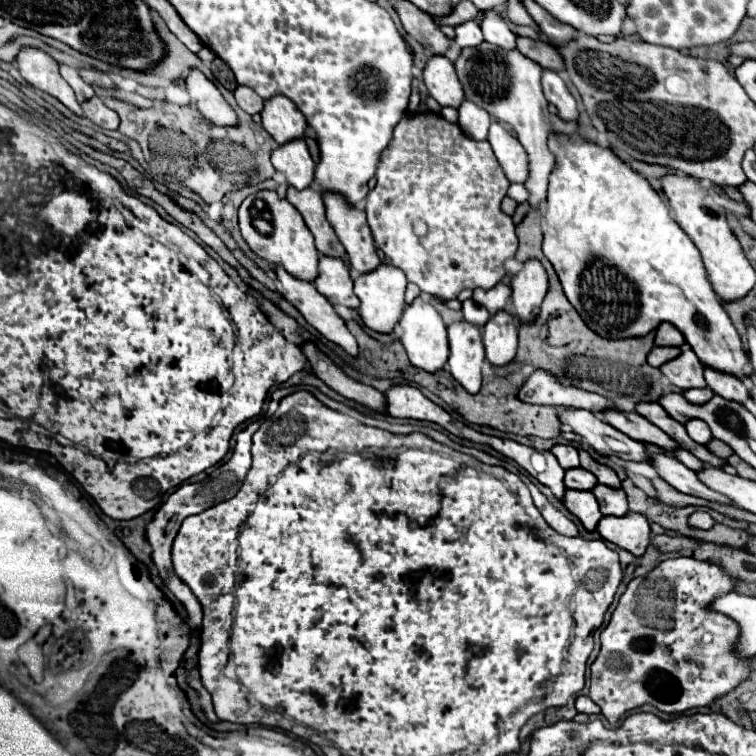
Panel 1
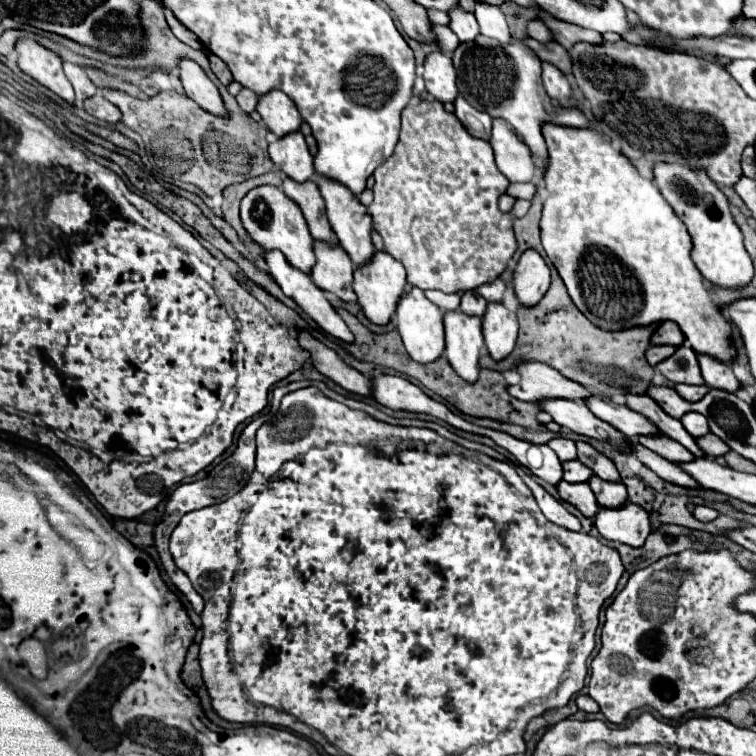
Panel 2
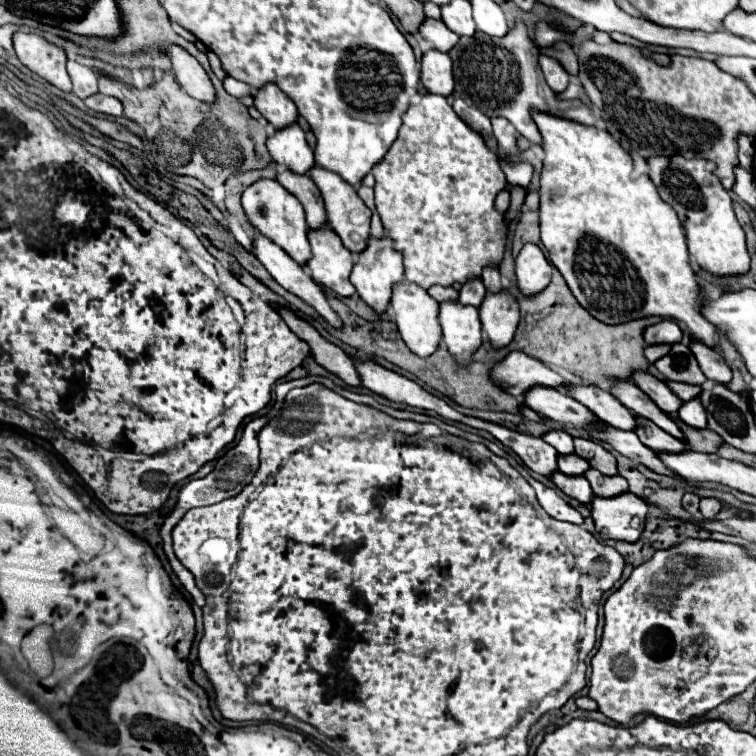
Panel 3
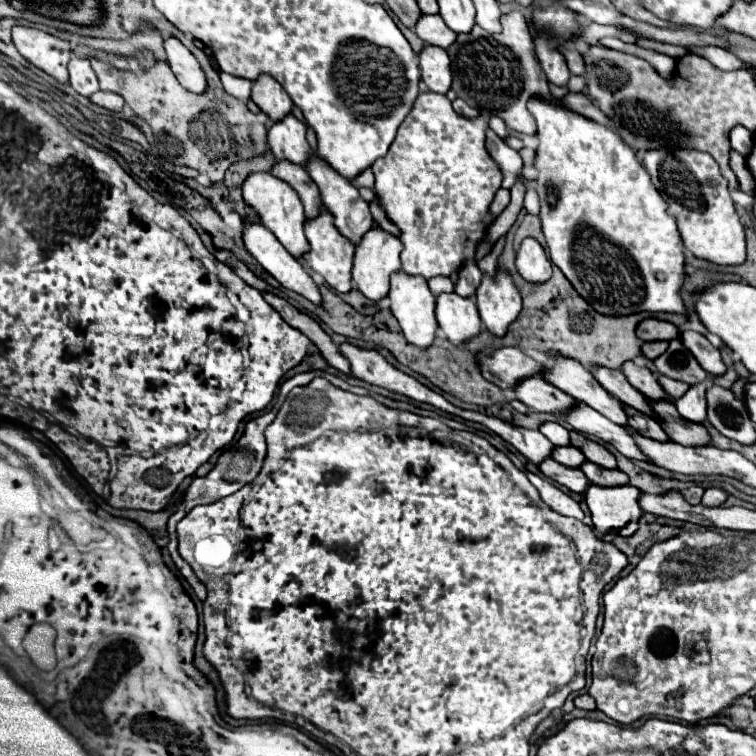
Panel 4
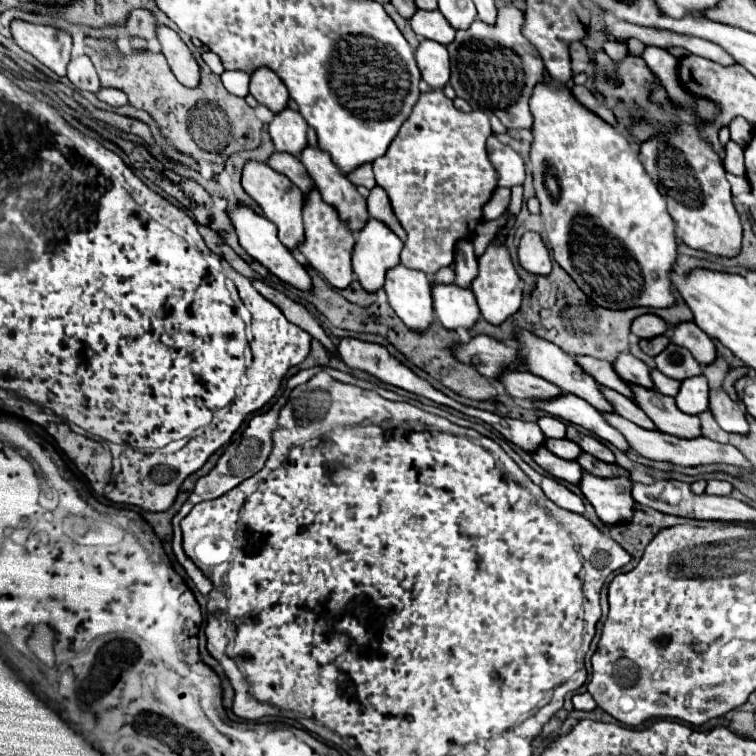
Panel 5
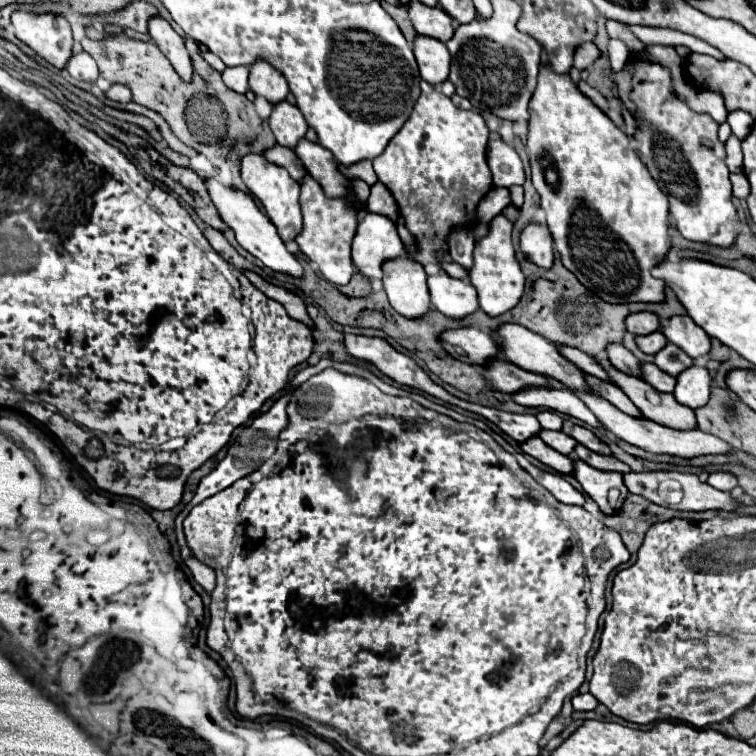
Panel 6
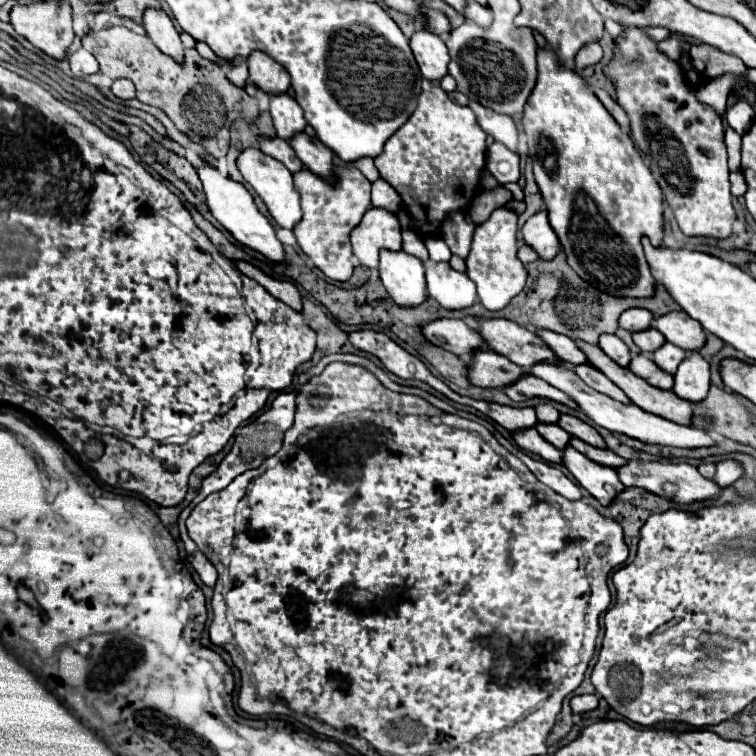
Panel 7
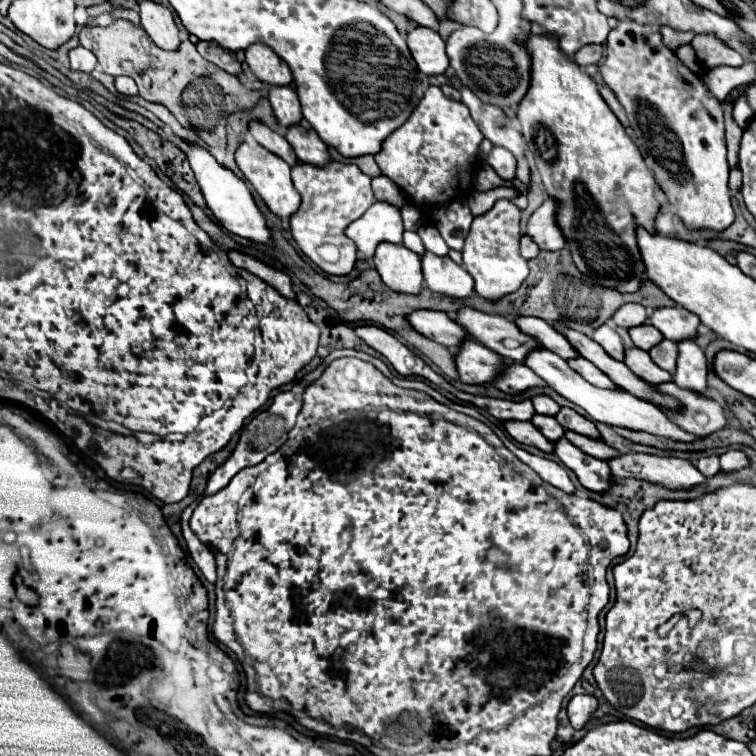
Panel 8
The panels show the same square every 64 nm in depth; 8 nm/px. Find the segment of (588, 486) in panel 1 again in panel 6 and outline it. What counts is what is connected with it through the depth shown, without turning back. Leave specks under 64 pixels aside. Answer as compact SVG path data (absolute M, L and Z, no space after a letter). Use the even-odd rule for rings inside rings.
M542 430L540 438L544 440L544 444L548 444L550 448L554 448L556 452L568 456L574 452L576 448L576 440L572 440L570 436L566 436L564 432L550 432L550 430Z

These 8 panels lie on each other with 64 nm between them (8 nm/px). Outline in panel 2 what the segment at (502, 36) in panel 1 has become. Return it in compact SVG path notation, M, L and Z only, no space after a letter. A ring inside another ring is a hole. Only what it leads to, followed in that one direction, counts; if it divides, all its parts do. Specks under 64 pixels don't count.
M478 2L476 10L474 10L474 16L476 16L476 20L480 24L480 32L484 36L494 38L500 44L510 44L512 42L506 18L504 18L504 14L502 14L502 10L498 6Z

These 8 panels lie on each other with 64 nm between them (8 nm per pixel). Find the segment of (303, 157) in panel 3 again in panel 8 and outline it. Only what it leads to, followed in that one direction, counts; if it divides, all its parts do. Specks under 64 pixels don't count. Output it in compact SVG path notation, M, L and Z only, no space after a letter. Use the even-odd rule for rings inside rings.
M272 86L268 100L270 100L274 116L282 128L290 128L290 126L296 126L302 122L300 100L290 86Z

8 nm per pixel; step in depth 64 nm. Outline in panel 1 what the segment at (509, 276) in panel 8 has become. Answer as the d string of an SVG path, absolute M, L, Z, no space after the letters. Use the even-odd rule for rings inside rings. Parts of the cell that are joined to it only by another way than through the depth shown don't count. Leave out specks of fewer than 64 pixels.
M508 312L494 314L482 330L486 360L492 366L506 366L516 356L518 322Z

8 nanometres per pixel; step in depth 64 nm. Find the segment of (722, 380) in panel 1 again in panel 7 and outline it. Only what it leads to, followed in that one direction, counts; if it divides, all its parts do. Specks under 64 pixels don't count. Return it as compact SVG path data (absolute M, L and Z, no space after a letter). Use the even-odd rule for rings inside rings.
M670 312L654 320L654 328L664 334L664 338L682 350L698 352L706 344L706 334L700 322L692 320L686 312Z

